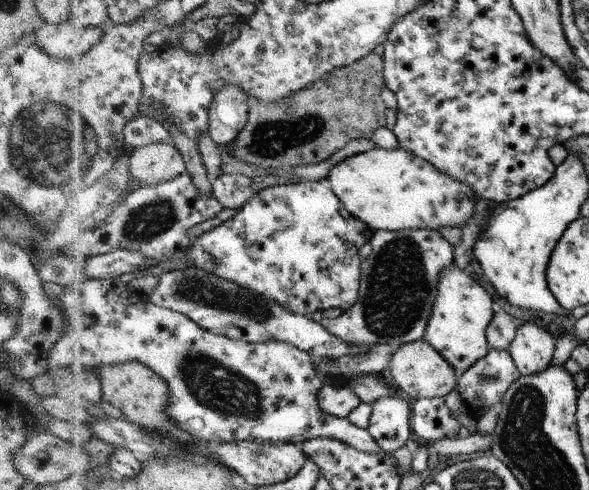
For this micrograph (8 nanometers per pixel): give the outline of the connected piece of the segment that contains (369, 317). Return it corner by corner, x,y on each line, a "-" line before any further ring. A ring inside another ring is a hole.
404,229
402,231
375,230
369,241
372,253
362,263
362,277
359,281
359,299
350,309
334,319
321,319
326,331
350,345
386,344
397,350
400,346
422,340
426,323
436,301
438,275
452,265
452,247
436,229

